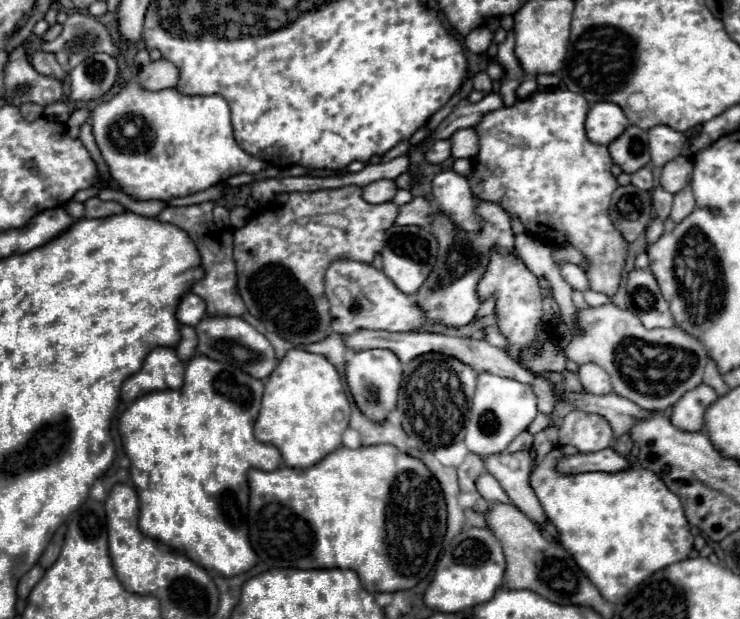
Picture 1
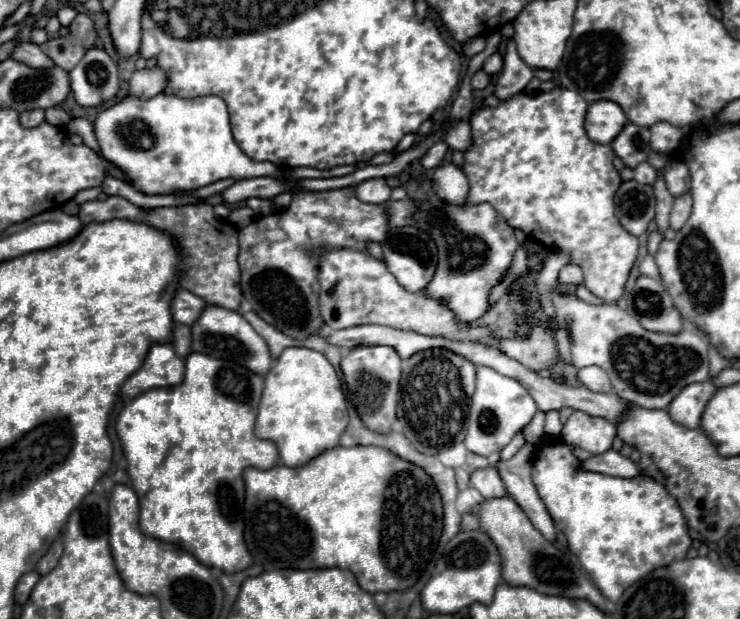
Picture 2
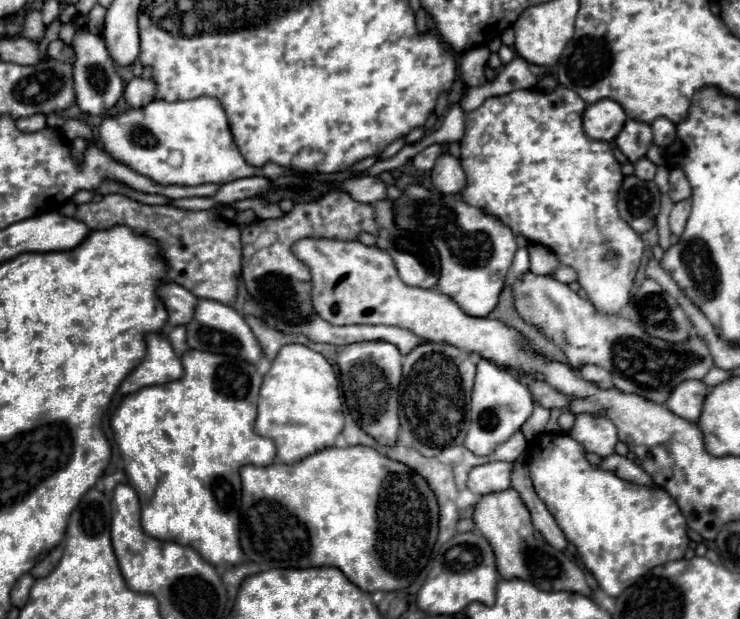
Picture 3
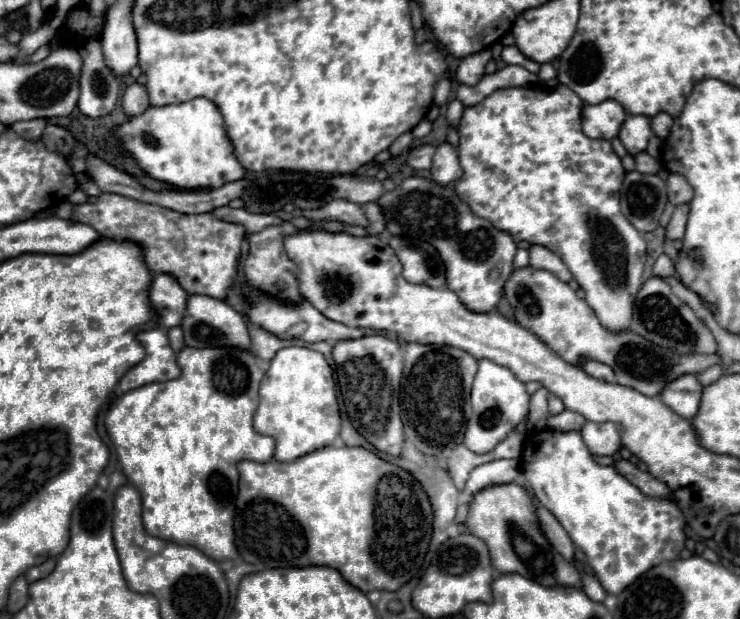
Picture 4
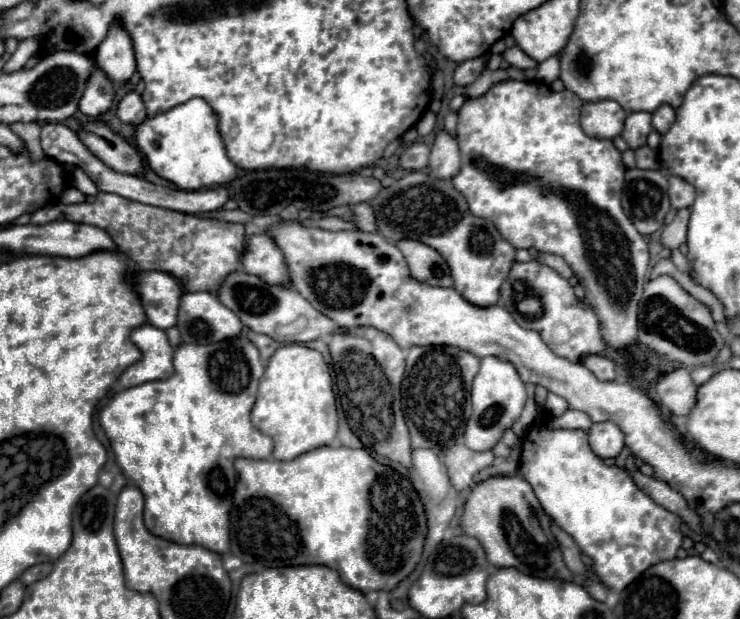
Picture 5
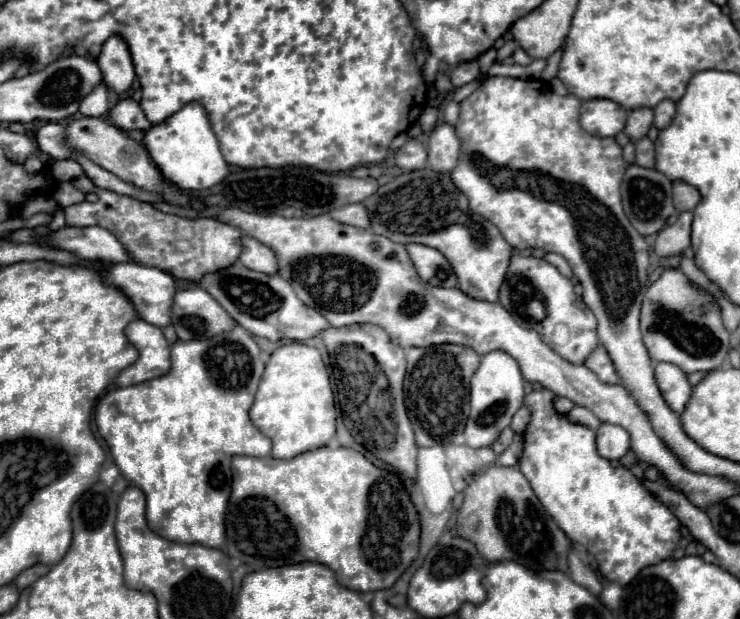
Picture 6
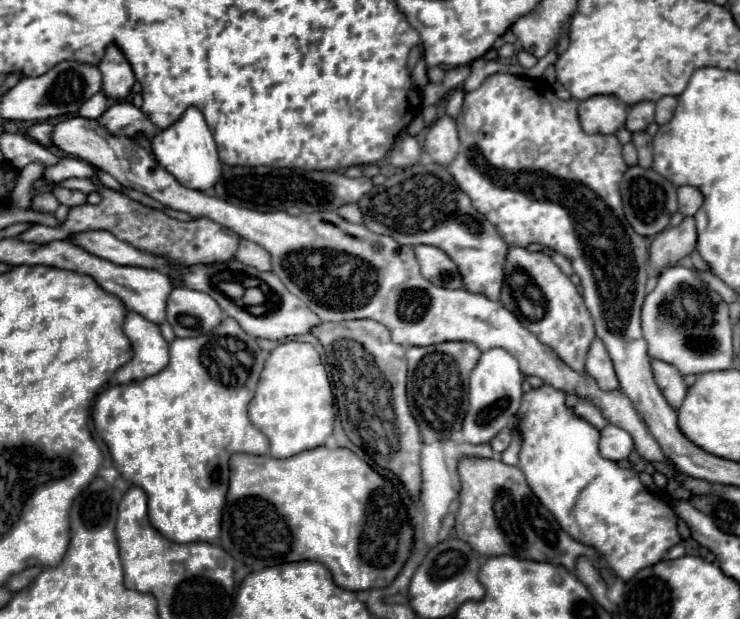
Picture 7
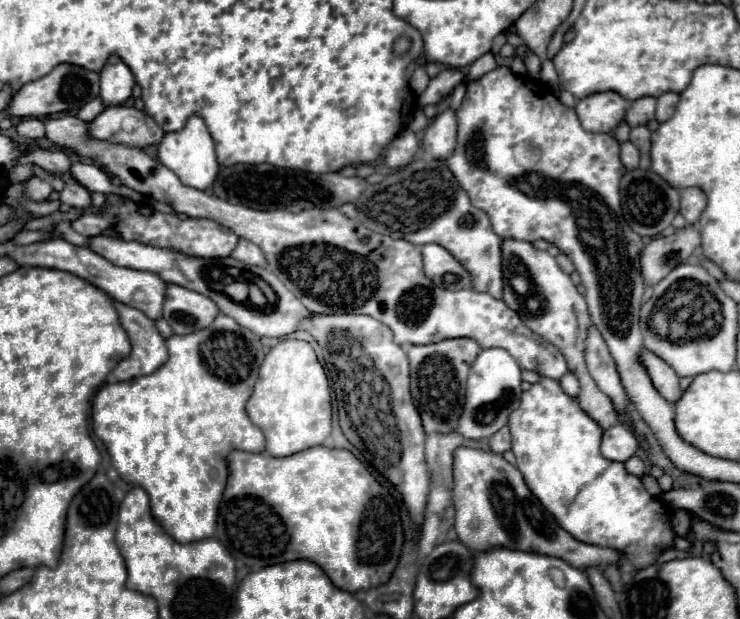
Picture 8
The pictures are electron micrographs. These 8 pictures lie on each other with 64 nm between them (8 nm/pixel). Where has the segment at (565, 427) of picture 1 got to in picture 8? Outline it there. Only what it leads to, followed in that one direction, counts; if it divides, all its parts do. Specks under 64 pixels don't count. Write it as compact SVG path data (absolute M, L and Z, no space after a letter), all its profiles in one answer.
M614 424L608 430L604 430L602 436L602 456L608 460L616 462L626 462L630 456L636 454L638 450L638 440L636 436L626 430L622 424Z

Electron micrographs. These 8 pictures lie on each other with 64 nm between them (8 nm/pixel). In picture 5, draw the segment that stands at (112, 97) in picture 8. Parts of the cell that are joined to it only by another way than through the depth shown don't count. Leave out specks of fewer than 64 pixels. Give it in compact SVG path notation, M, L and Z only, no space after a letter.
M120 20L112 22L108 36L96 50L96 58L100 68L104 68L104 72L108 72L108 76L112 76L112 80L118 84L128 82L130 76L136 72L132 38L120 24Z

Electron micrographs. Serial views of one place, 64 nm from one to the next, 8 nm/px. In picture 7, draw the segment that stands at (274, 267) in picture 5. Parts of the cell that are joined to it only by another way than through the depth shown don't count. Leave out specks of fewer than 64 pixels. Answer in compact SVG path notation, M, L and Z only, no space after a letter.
M240 240L240 248L236 252L236 260L240 260L246 266L252 266L256 270L272 270L272 262L268 252L250 240Z

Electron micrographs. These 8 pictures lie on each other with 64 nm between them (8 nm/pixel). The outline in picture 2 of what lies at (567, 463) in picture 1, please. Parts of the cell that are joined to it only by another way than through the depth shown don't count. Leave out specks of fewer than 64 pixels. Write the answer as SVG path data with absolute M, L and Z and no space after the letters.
M606 450L604 454L598 454L598 456L592 456L588 460L580 460L578 464L582 470L592 470L592 472L602 472L602 474L608 474L608 476L622 476L622 478L632 478L632 476L638 476L640 470L636 468L636 464L622 456L620 452L616 450Z

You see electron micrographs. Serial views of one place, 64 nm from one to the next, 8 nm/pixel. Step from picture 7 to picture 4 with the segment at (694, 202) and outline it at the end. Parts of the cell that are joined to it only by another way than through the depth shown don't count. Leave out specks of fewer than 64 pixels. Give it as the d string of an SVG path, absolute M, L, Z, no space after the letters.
M670 174L670 178L668 178L668 200L674 206L678 206L678 204L690 202L692 196L694 196L694 190L686 182L686 178L682 174Z

